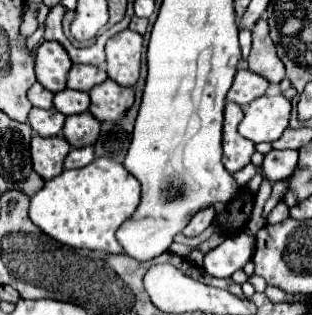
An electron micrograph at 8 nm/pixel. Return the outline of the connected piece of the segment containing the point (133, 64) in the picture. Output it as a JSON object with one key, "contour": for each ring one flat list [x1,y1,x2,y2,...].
{"contour":[[125,29,119,35,113,35,105,45,107,75,123,87,133,87,139,79,141,49,143,37,139,33]]}

